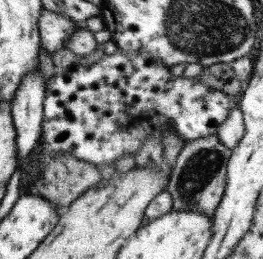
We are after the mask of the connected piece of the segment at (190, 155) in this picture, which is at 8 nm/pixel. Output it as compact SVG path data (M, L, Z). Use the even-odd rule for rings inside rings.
M212 134L200 139L187 141L178 152L169 172L165 190L172 199L172 211L195 211L212 217L225 188L226 166L231 150Z

